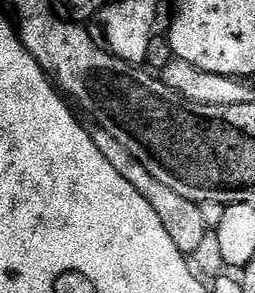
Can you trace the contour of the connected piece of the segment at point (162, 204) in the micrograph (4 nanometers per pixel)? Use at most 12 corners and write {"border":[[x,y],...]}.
{"border":[[93,126],[102,157],[158,213],[185,257],[210,234],[205,208],[162,185],[108,131]]}

